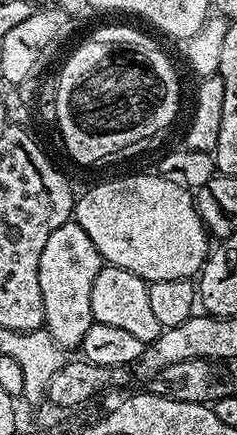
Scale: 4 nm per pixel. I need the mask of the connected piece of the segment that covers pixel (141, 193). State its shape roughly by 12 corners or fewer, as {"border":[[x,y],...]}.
{"border":[[158,172],[78,194],[108,265],[191,279],[209,256],[192,190]]}

